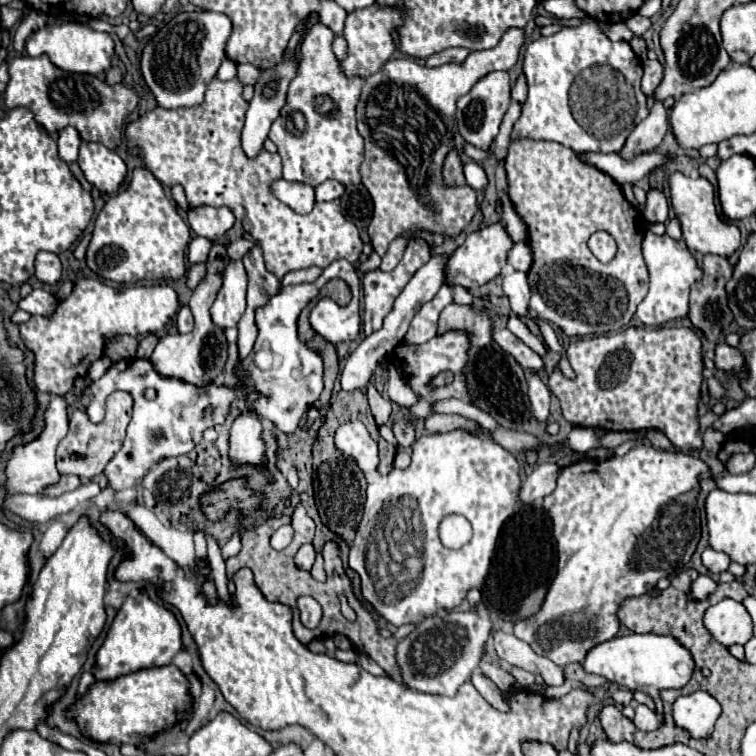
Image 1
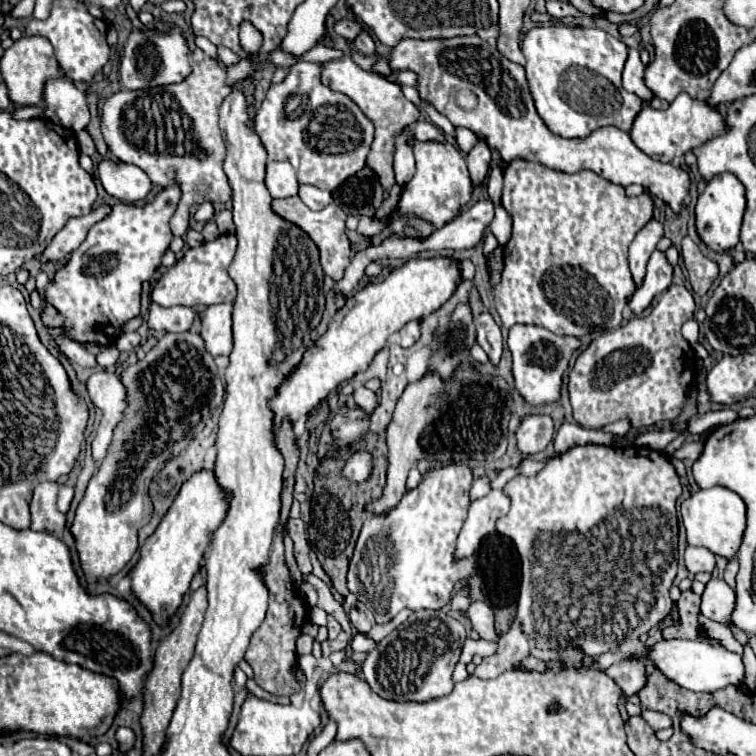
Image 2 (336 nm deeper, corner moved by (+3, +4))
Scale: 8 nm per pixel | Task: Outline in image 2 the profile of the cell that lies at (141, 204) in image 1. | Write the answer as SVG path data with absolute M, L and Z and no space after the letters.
M168 184L168 188L162 188L154 196L154 200L144 206L132 206L124 202L114 204L112 212L88 230L86 240L78 250L72 252L68 264L56 272L54 280L46 288L46 302L54 304L54 308L66 316L64 326L70 338L74 338L76 342L114 342L120 336L122 324L140 314L142 282L150 280L152 274L162 266L162 256L172 242L172 230L168 228L168 222L174 216L178 202L180 184Z

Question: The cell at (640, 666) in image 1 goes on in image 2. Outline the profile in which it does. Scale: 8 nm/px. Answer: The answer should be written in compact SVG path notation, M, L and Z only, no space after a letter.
M660 640L652 644L644 652L634 652L630 658L652 660L654 666L678 686L692 690L692 692L714 692L726 688L730 684L740 684L744 680L744 664L742 658L734 652L728 652L724 646L712 646L708 642L694 642L694 640Z

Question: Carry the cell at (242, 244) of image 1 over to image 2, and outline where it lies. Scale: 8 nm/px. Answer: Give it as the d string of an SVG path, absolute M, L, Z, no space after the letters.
M222 210L216 214L216 224L218 224L218 230L224 234L224 232L234 232L234 222L232 222L232 212L230 210Z

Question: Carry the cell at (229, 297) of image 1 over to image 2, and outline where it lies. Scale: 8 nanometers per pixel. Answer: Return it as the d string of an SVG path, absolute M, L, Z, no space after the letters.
M232 304L208 306L202 314L200 336L212 356L228 356L232 350Z

